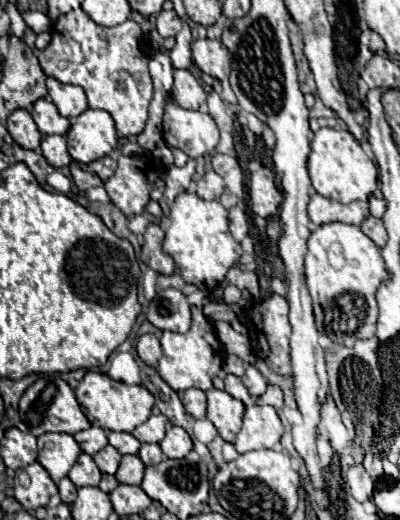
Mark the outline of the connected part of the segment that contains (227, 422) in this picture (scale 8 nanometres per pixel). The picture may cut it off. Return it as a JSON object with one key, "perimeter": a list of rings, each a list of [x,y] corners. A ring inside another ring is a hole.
{"perimeter":[[[208,390],[208,420],[216,426],[218,434],[226,440],[232,442],[236,440],[236,434],[240,432],[242,426],[242,414],[244,414],[244,404],[236,398],[232,398],[224,390]]]}

